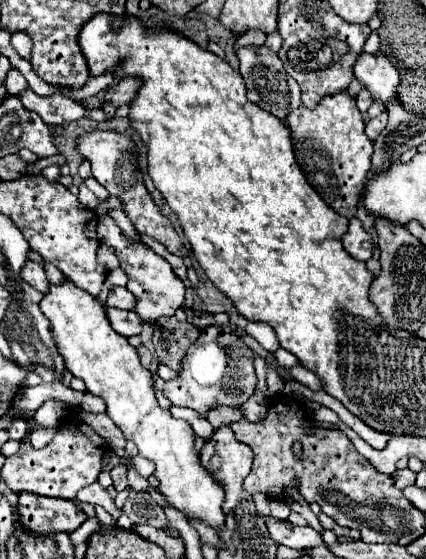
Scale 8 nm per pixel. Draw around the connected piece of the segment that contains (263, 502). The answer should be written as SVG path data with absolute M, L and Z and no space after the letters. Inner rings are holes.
M256 493L252 496L257 512L261 516L270 515L270 500L265 495Z

